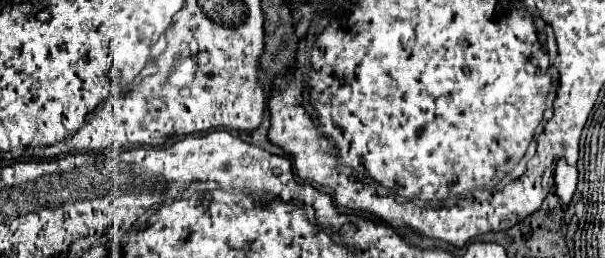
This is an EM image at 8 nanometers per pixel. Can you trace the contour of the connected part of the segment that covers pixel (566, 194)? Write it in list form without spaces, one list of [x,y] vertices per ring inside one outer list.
[[[560,160],[556,166],[556,188],[558,188],[558,196],[562,198],[562,202],[570,204],[572,194],[576,190],[576,180],[578,180],[578,170],[576,166]]]

